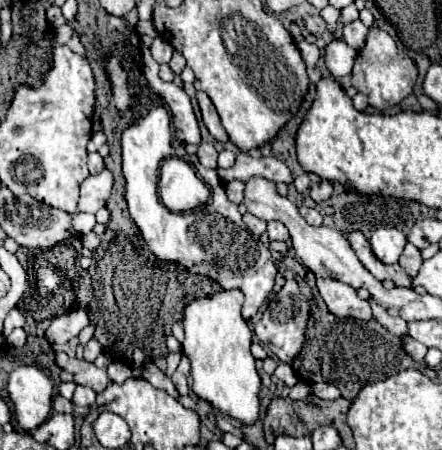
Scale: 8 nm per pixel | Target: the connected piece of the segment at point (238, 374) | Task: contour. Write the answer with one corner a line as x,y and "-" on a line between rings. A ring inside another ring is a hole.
222,290
218,294
214,294
212,298
202,298
202,300
194,300
192,304
186,306
184,310
184,332
186,338
182,342
182,352
190,356
192,362
192,392
212,404
218,412
250,426
256,424
258,416
260,416
260,386
262,380
258,376
258,370
254,366
254,358
250,354
250,342
252,342
252,332
246,324
246,320
240,316
240,308
244,302
244,294
240,290

